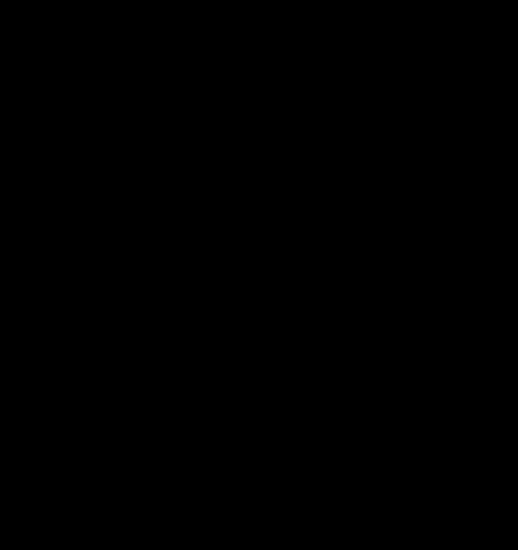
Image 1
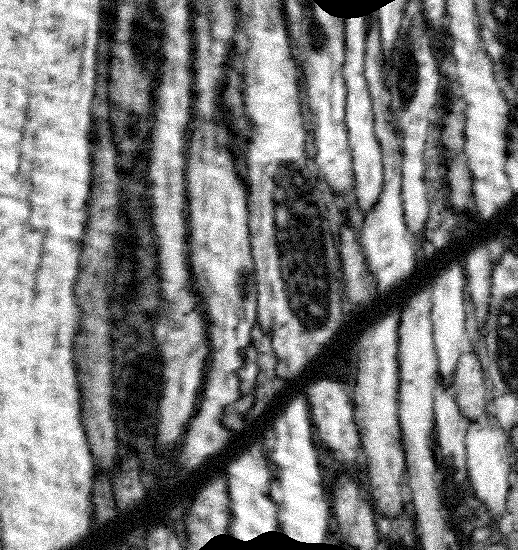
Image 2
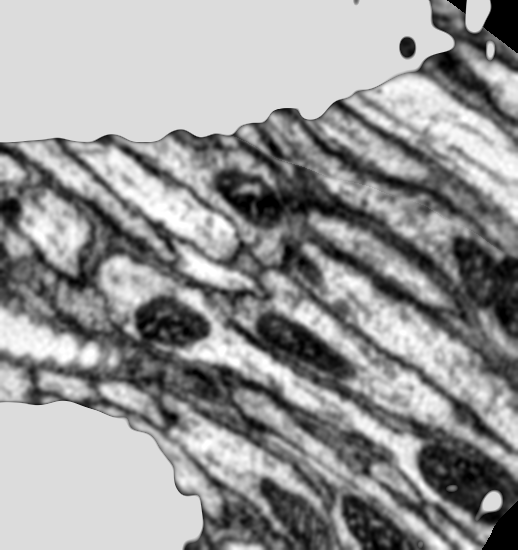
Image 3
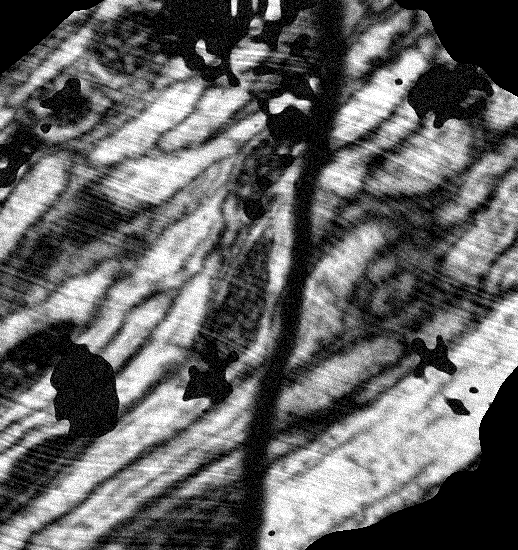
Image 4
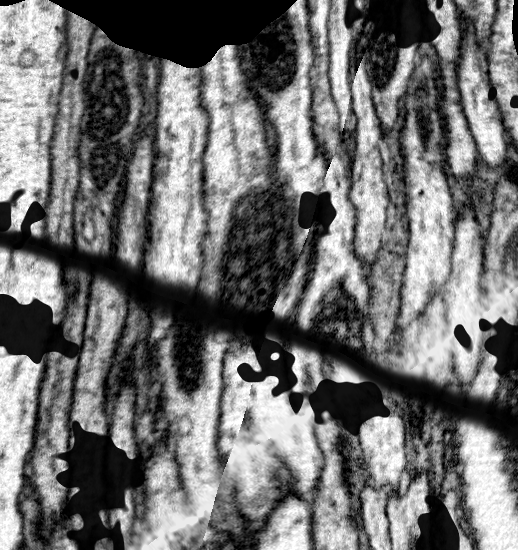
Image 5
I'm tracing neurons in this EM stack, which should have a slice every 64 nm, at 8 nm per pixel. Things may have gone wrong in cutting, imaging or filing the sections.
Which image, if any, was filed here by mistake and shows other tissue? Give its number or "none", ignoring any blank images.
none

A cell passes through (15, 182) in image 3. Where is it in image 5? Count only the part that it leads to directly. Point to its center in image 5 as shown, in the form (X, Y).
(374, 519)

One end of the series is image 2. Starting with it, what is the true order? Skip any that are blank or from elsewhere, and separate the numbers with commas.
2, 4, 5, 3

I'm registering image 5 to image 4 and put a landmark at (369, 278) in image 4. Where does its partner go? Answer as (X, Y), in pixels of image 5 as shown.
(133, 363)

